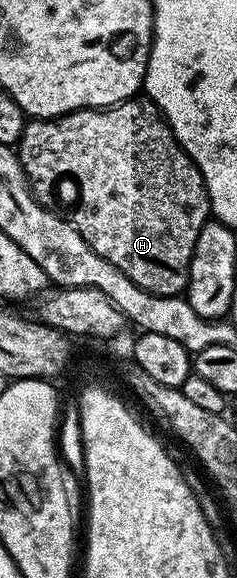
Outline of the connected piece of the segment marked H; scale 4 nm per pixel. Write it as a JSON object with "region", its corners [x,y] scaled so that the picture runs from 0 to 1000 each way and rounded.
{"region":[[[578,164],[553,168],[544,175],[515,175],[502,182],[460,182],[451,189],[321,189],[304,196],[283,196],[257,202],[207,202],[198,206],[135,206],[114,211],[93,227],[76,246],[76,270],[105,303],[118,304],[118,317],[135,336],[173,355],[203,358],[224,351],[236,334],[219,325],[249,317],[253,306],[291,306],[295,311],[321,313],[338,325],[338,349],[321,355],[321,363],[295,370],[295,381],[321,391],[329,407],[363,413],[363,420],[430,448],[460,452],[515,476],[532,476],[582,497],[633,503],[650,510],[688,514],[755,514],[789,502],[793,478],[802,476],[802,448],[819,441],[819,420],[835,420],[835,407],[852,393],[878,388],[886,381],[886,363],[878,358],[878,332],[861,322],[861,311],[844,301],[844,292],[802,275],[802,268],[759,253],[751,240],[726,230],[709,211],[692,208],[688,196],[650,176],[624,173],[620,166]]]}

